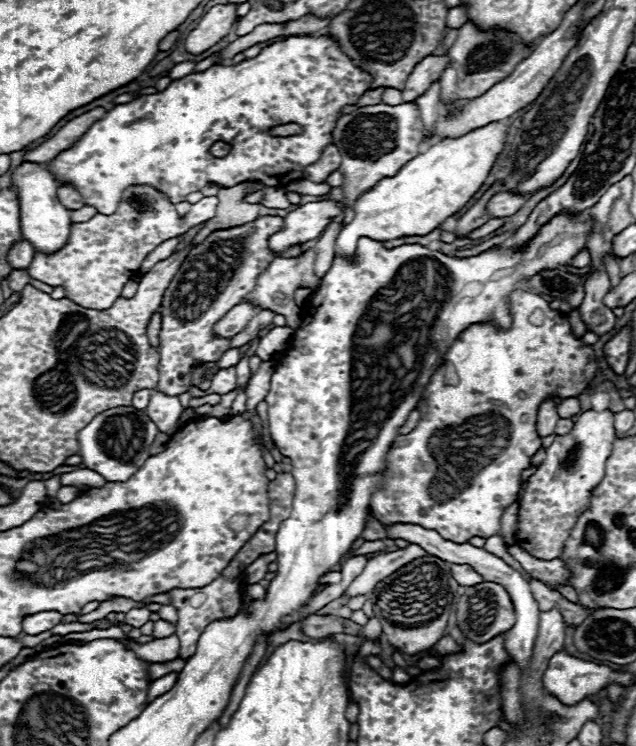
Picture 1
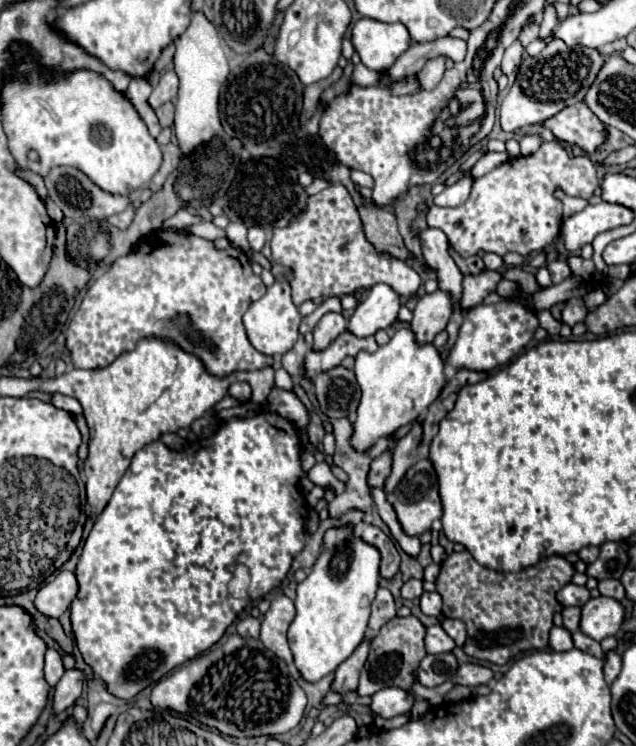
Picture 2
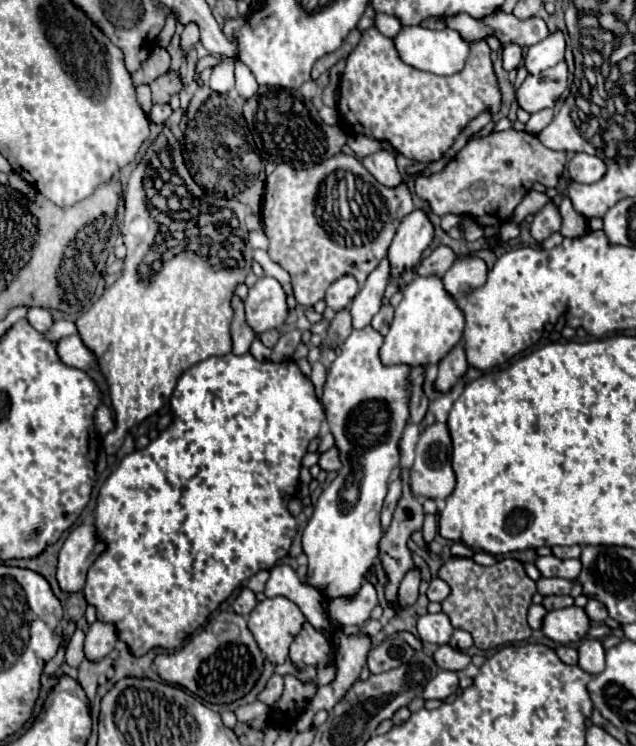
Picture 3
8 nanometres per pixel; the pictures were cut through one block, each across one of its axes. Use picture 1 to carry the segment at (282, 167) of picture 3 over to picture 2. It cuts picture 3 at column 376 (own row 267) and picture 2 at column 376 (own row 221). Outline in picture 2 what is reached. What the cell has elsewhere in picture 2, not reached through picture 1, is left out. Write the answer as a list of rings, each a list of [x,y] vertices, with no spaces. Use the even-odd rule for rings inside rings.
[[[332,184],[320,194],[310,196],[306,212],[302,212],[288,228],[274,230],[272,262],[284,264],[294,272],[290,286],[296,306],[306,300],[350,294],[358,288],[366,290],[378,282],[384,282],[396,294],[410,298],[421,285],[419,274],[402,260],[374,252],[372,244],[364,238],[356,204],[342,184]]]

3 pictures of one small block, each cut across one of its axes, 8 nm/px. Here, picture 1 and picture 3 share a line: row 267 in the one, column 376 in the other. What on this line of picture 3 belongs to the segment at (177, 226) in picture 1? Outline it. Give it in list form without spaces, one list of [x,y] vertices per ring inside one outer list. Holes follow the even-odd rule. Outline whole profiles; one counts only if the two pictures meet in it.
[[[368,28],[350,52],[338,84],[340,126],[346,134],[388,142],[408,160],[436,162],[470,120],[484,110],[492,116],[500,112],[502,92],[490,54],[492,50],[486,42],[472,44],[464,70],[452,76],[438,76],[404,64],[396,56],[392,40],[376,32],[376,28]]]

